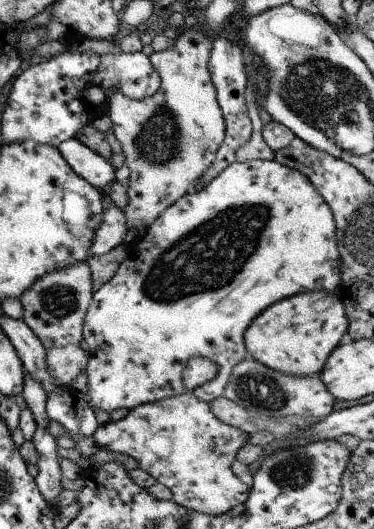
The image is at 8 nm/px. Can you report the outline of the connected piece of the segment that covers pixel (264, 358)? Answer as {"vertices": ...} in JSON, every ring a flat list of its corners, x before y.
{"vertices":[[321,291,305,292,269,306,245,332,243,342,249,356,266,368,285,375,309,377,320,374,331,352,348,332,349,325,343,304,336,296,331,309,315,312,313,305,325,295]]}

